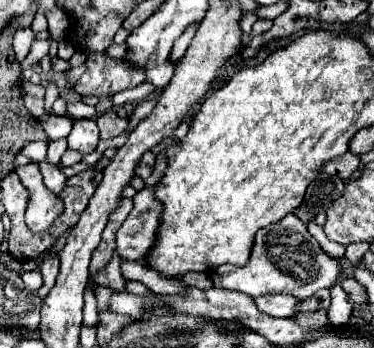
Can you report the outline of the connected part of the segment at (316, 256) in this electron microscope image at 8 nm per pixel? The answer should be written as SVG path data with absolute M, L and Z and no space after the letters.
M288 214L280 222L270 224L270 228L258 230L246 266L218 266L212 270L210 278L216 288L238 290L254 298L262 294L292 294L298 300L306 300L316 290L334 286L338 274L340 262L326 256L320 244L308 234L306 226L294 214Z

